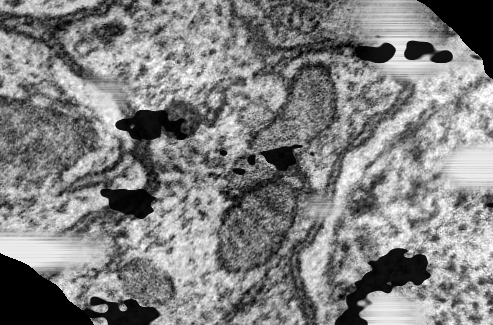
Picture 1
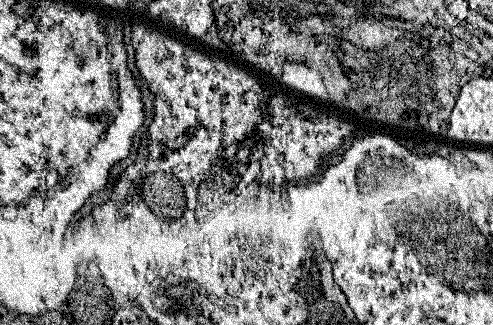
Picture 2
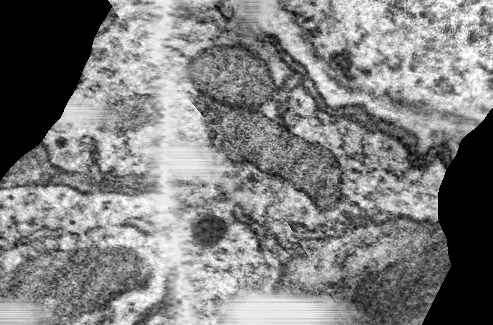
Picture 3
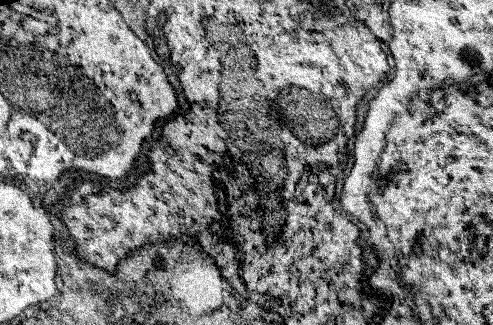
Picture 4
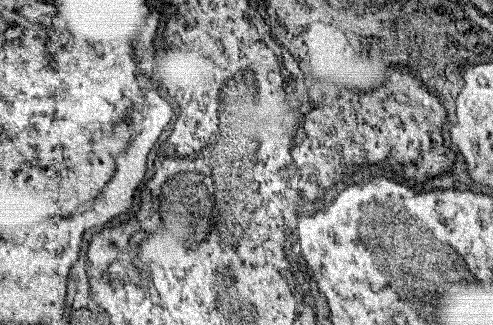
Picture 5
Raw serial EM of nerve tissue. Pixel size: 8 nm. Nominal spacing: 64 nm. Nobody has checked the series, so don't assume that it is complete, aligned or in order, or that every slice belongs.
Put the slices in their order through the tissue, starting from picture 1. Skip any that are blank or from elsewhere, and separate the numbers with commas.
1, 3, 5, 4, 2

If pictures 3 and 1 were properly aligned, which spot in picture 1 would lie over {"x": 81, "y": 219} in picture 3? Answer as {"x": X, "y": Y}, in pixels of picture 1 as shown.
{"x": 75, "y": 199}

